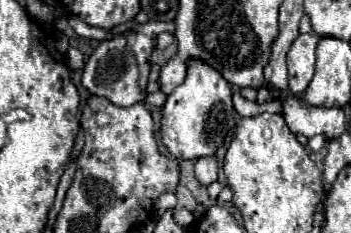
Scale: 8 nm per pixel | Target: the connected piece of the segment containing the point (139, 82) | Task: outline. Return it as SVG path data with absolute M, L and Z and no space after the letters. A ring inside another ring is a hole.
M147 21L145 25L135 25L133 31L125 33L121 37L103 41L83 67L83 81L81 81L83 87L91 95L105 97L119 107L129 107L129 105L141 103L145 99L145 87L147 87L147 77L149 77L149 55L155 47L155 35L159 35L161 31L173 33L175 23Z

